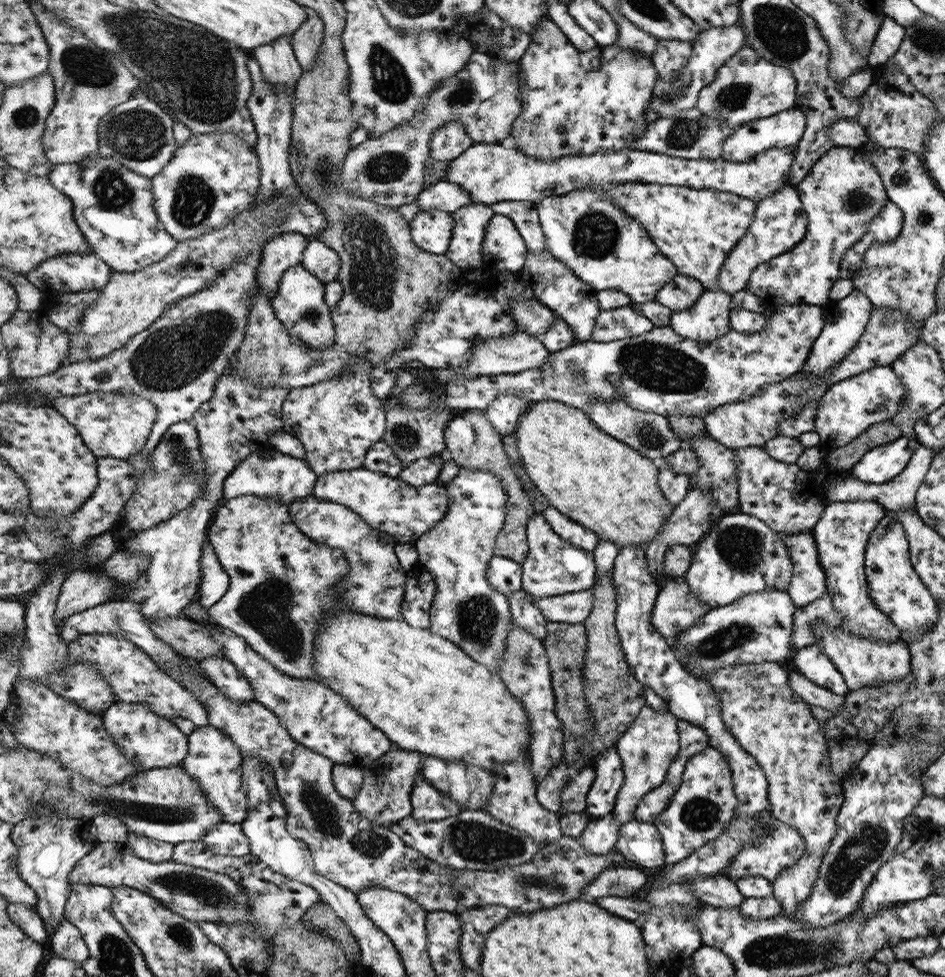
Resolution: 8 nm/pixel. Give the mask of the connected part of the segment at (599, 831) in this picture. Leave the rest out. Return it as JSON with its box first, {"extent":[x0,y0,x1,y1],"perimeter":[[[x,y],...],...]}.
{"extent":[576,813,622,854],"perimeter":[[[608,813],[603,817],[593,818],[576,839],[592,854],[606,854],[616,848],[621,824],[622,822],[614,820],[612,813]]]}

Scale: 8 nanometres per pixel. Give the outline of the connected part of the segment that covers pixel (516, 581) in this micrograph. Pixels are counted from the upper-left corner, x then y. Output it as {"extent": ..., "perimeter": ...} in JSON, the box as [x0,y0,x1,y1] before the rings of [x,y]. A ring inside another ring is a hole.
{"extent":[488,556,524,596],"perimeter":[[[493,556],[489,561],[488,580],[504,596],[524,588],[524,566],[514,559]]]}

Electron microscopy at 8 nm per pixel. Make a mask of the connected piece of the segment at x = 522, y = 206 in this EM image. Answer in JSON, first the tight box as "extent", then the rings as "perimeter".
{"extent":[492,201,547,254],"perimeter":[[[502,201],[492,207],[495,213],[513,219],[529,252],[544,254],[547,241],[540,226],[536,205],[530,201]]]}

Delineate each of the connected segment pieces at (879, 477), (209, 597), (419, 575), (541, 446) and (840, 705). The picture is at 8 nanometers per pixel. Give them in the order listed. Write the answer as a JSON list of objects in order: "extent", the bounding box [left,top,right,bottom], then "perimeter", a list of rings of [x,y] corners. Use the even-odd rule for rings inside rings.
[{"extent":[852,435,920,484],"perimeter":[[[910,435],[869,450],[852,466],[852,476],[865,483],[882,484],[904,472],[920,443]]]},{"extent":[197,538,230,610],"perimeter":[[[207,538],[201,558],[201,576],[200,592],[197,597],[202,607],[209,610],[213,605],[217,605],[217,602],[228,593],[230,576],[222,568],[214,552],[214,547]]]},{"extent":[401,565,436,629],"perimeter":[[[417,565],[408,573],[406,596],[402,600],[401,619],[412,627],[429,629],[430,608],[436,596],[436,583],[427,568]]]},{"extent":[516,400,674,549],"perimeter":[[[559,400],[532,401],[527,411],[520,416],[516,436],[517,449],[524,461],[526,472],[531,478],[531,481],[537,486],[537,489],[548,498],[549,506],[557,507],[562,514],[569,515],[574,522],[581,523],[581,525],[585,526],[588,530],[593,530],[600,540],[614,542],[619,549],[624,549],[627,546],[637,546],[637,544],[647,546],[658,537],[667,519],[673,516],[674,506],[667,500],[661,490],[660,475],[658,474],[658,470],[656,470],[656,466],[652,464],[652,460],[648,460],[640,451],[634,450],[633,447],[628,446],[626,443],[620,442],[613,436],[602,432],[590,421],[588,415],[584,413],[584,409],[568,406],[566,403],[560,402]]]},{"extent":[787,671,845,712],"perimeter":[[[798,671],[790,672],[787,677],[790,678],[790,686],[812,706],[820,706],[832,712],[841,712],[845,708],[845,696],[834,694],[814,684]]]}]

